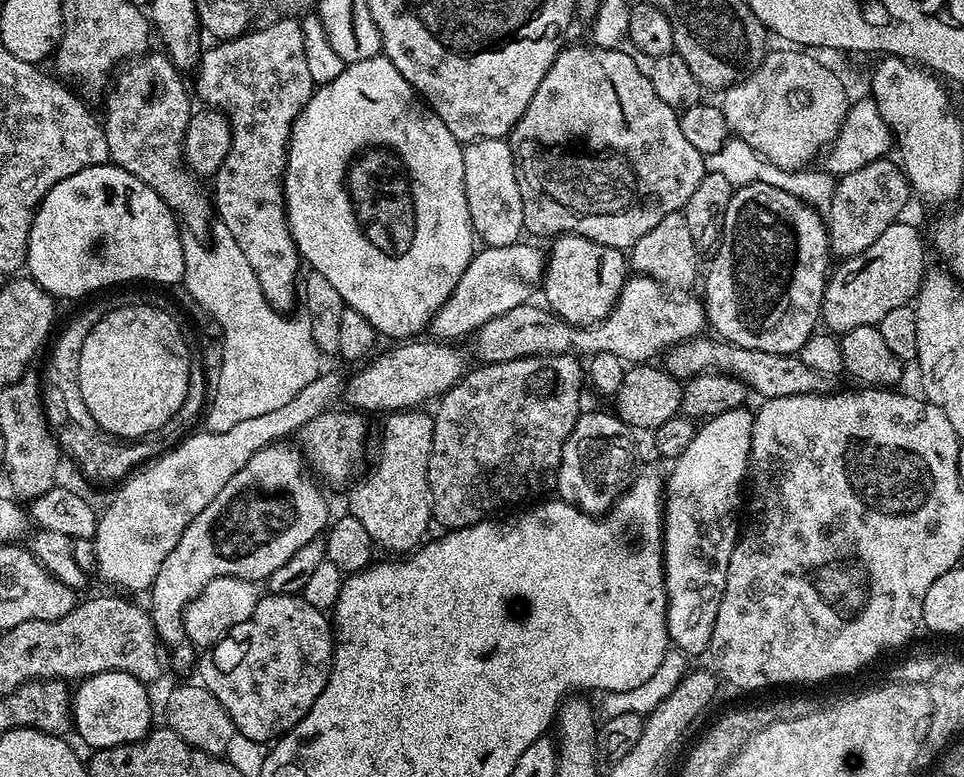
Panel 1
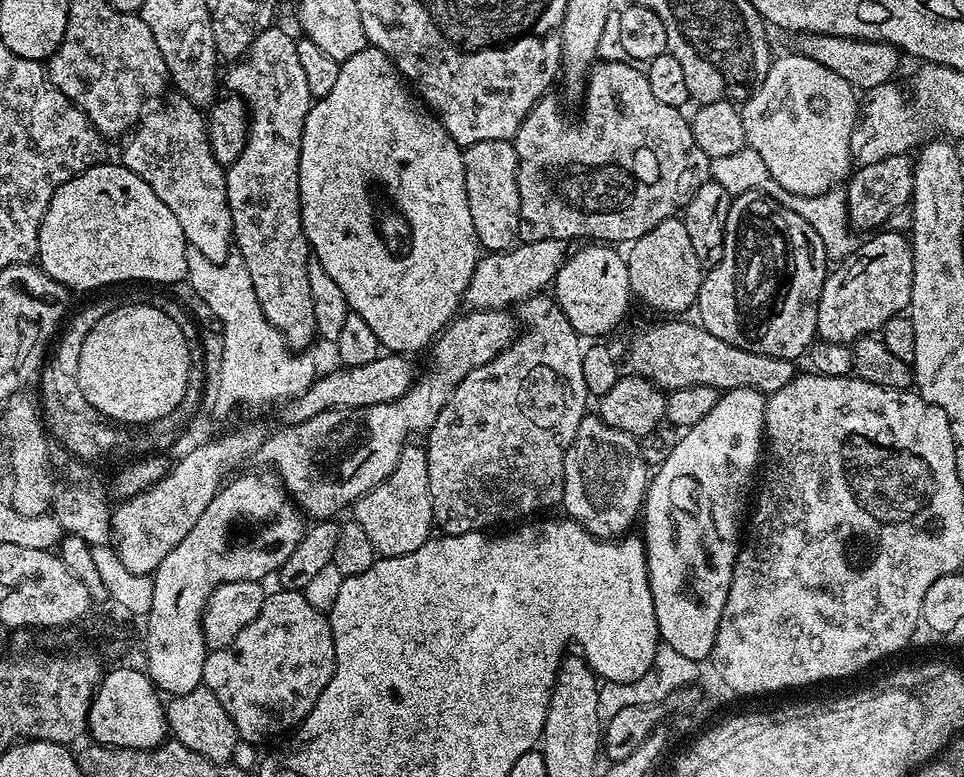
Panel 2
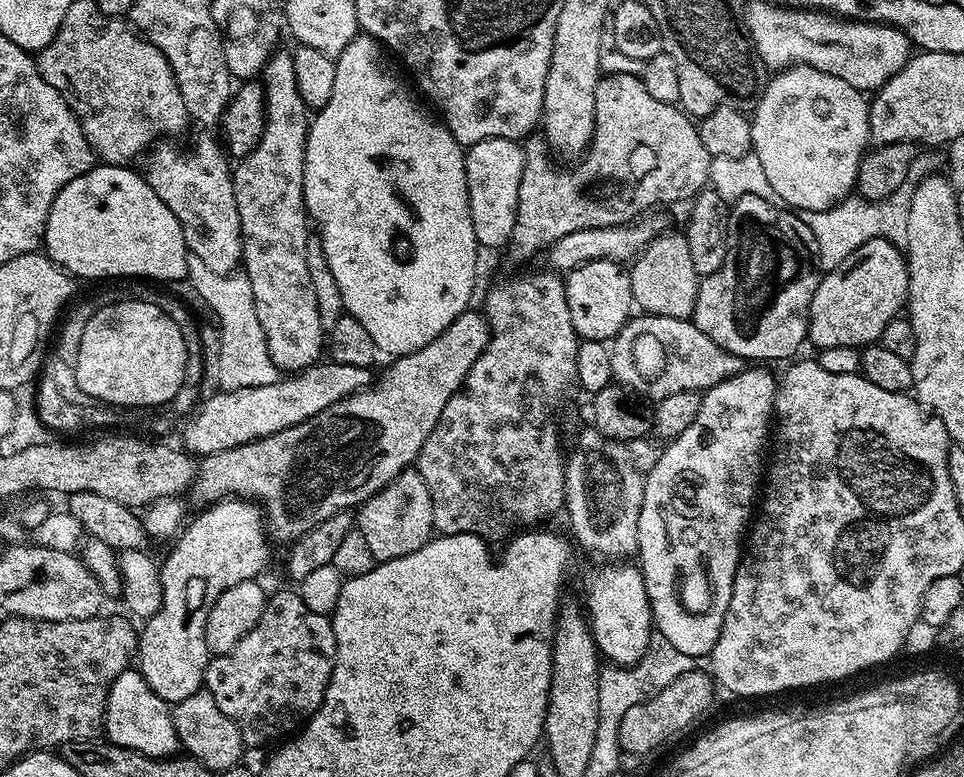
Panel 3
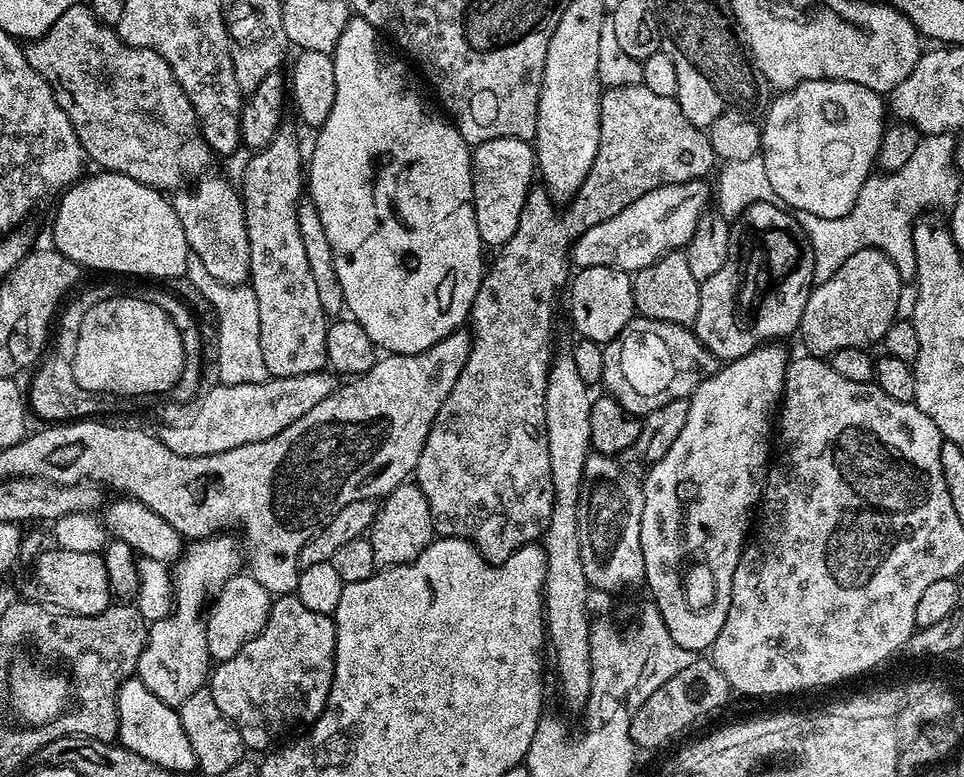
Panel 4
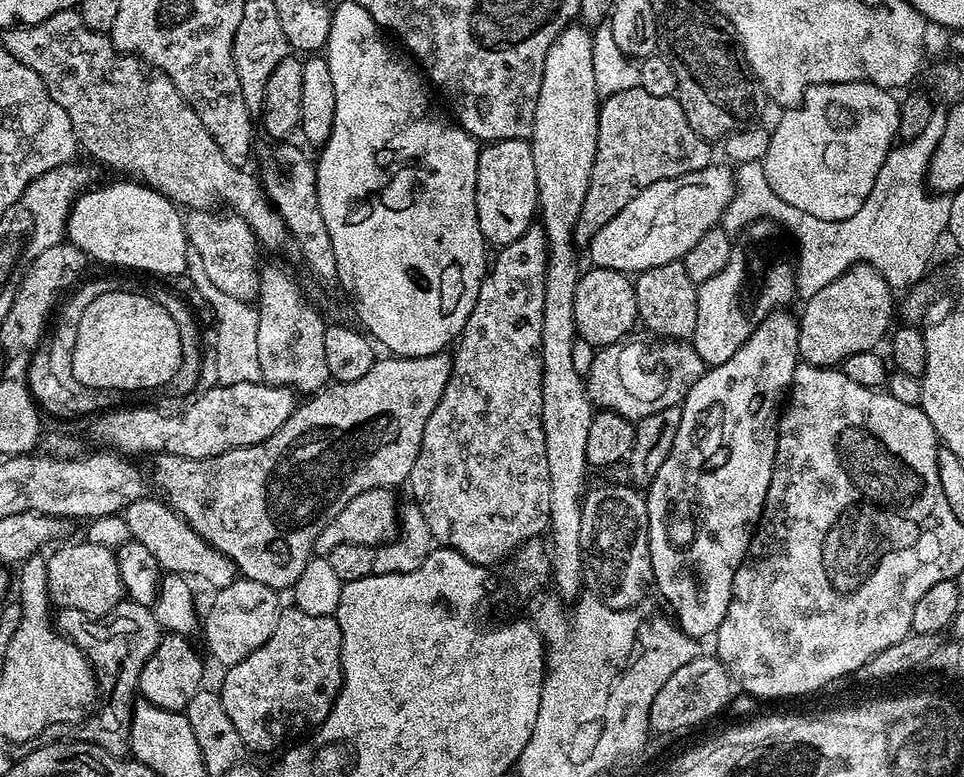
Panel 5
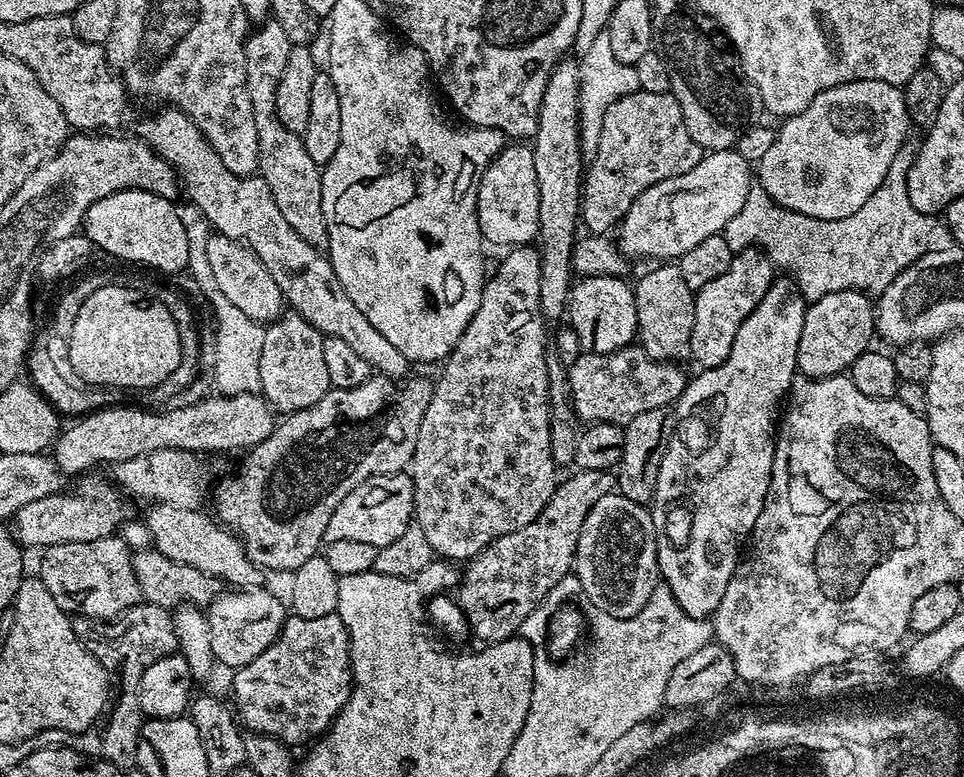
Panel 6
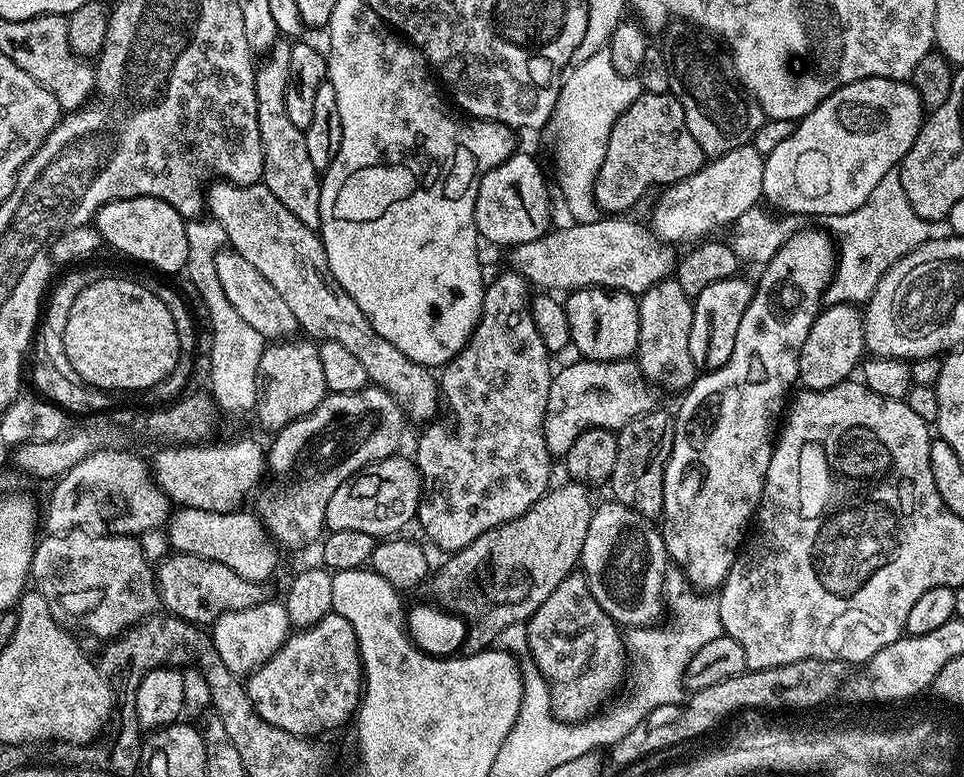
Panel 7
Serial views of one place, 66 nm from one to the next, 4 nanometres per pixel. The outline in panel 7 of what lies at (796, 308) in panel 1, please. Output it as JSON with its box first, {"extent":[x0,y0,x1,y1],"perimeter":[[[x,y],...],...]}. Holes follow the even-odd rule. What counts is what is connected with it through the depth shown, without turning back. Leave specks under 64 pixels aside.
{"extent":[690,274,754,369],"perimeter":[[[737,274],[729,280],[714,282],[694,298],[694,322],[690,326],[690,358],[694,358],[697,369],[721,368],[734,350],[738,322],[742,322],[742,314],[746,314],[746,306],[750,306],[754,291],[753,281],[743,280],[742,276]]]}

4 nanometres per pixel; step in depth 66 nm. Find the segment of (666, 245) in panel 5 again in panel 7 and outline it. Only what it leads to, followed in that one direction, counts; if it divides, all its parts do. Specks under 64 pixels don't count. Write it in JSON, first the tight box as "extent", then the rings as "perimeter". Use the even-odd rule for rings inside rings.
{"extent":[650,144,764,246],"perimeter":[[[743,144],[721,156],[711,157],[690,178],[665,187],[652,208],[650,229],[665,244],[680,246],[707,237],[714,228],[731,226],[746,210],[761,203],[764,156],[752,144]]]}

